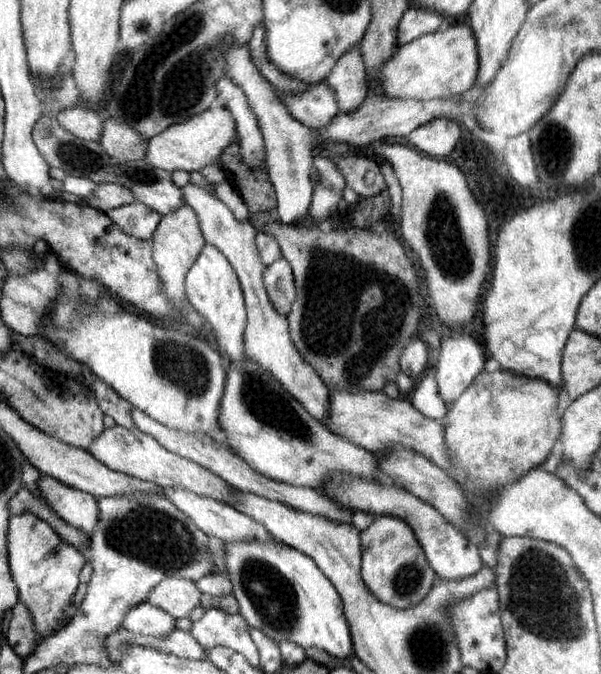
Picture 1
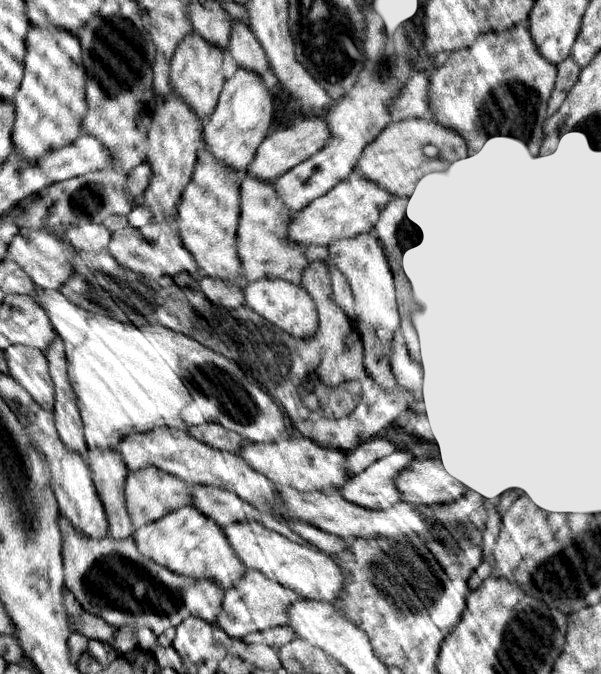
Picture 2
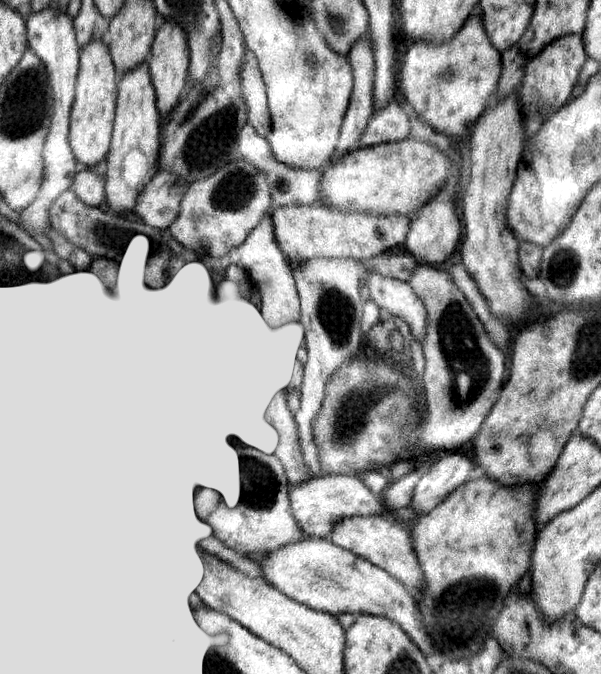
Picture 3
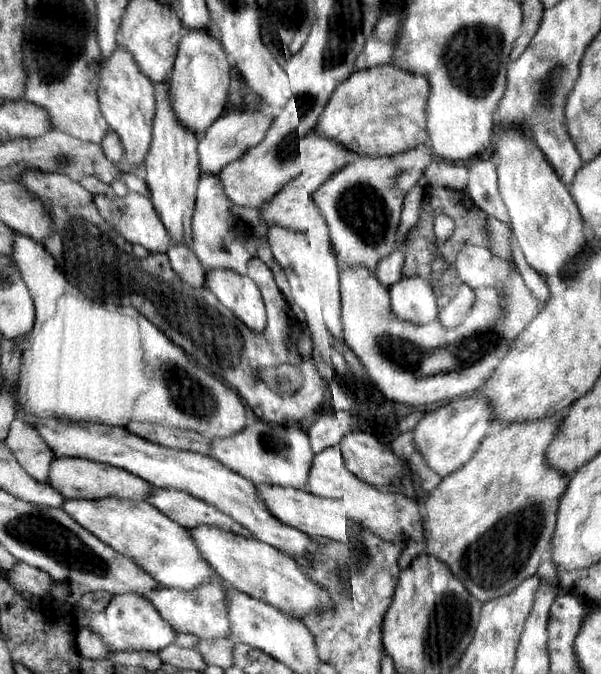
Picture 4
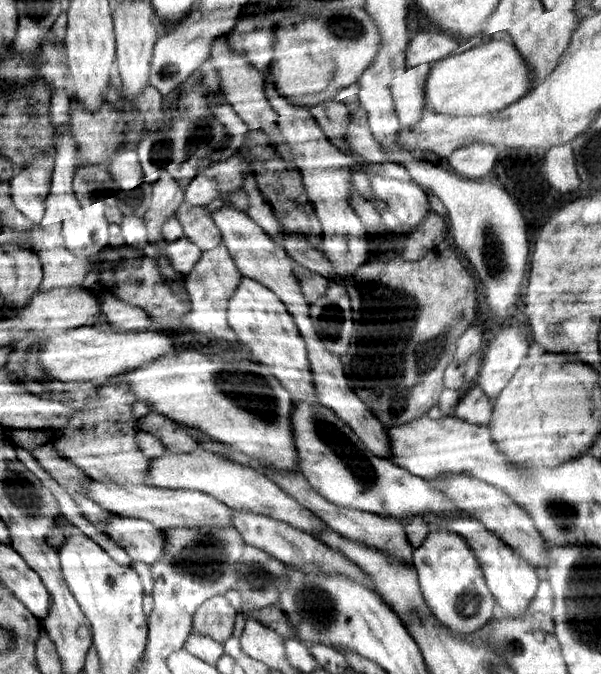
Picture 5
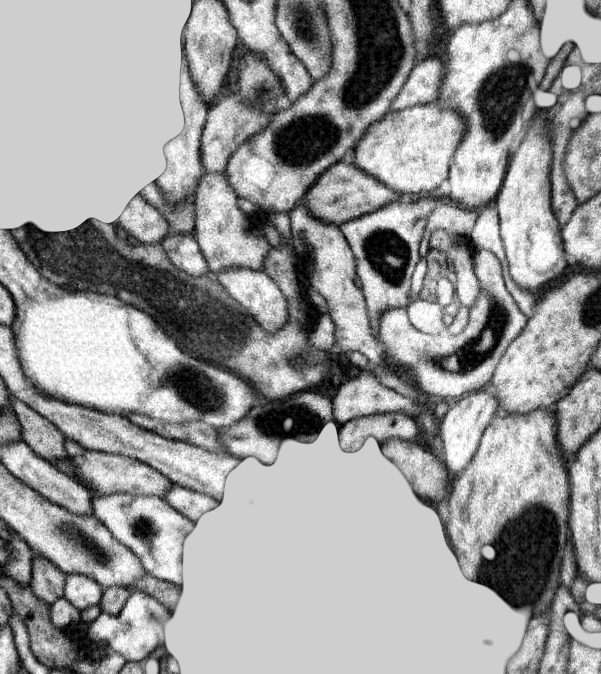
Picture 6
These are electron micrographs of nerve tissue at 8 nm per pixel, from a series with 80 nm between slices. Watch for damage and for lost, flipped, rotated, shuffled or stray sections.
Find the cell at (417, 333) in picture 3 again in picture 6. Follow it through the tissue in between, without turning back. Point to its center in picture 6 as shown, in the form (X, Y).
(469, 288)

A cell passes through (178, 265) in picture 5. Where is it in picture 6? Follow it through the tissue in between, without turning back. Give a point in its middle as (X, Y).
(183, 251)

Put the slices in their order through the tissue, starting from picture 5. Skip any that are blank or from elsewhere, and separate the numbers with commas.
5, 1, 3, 6, 4, 2

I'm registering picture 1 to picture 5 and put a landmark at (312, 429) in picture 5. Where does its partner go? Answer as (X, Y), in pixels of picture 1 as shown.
(249, 410)

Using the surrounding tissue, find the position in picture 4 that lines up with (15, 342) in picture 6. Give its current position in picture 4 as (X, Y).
(26, 358)

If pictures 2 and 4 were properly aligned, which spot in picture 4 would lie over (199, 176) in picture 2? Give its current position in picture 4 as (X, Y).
(163, 146)

